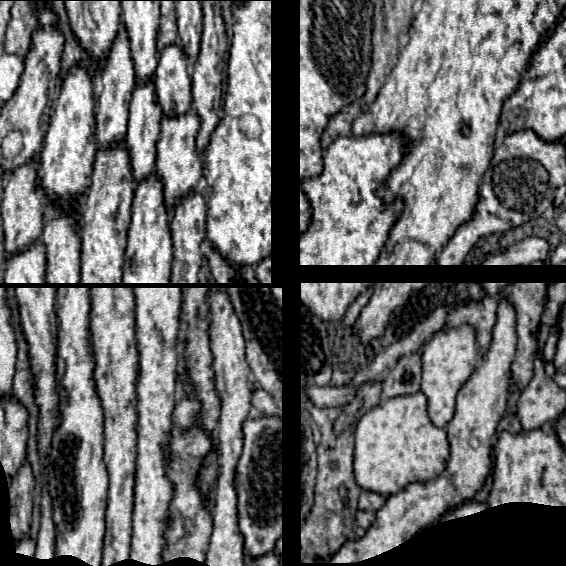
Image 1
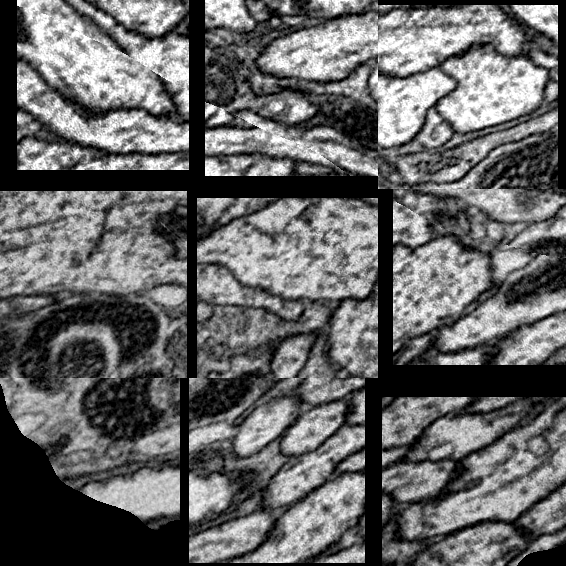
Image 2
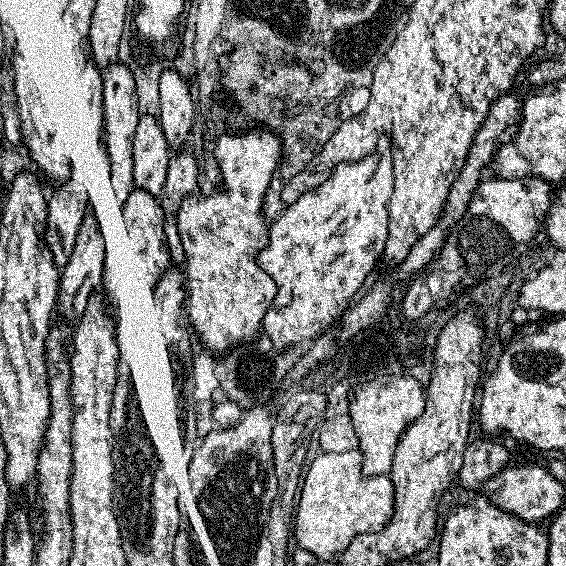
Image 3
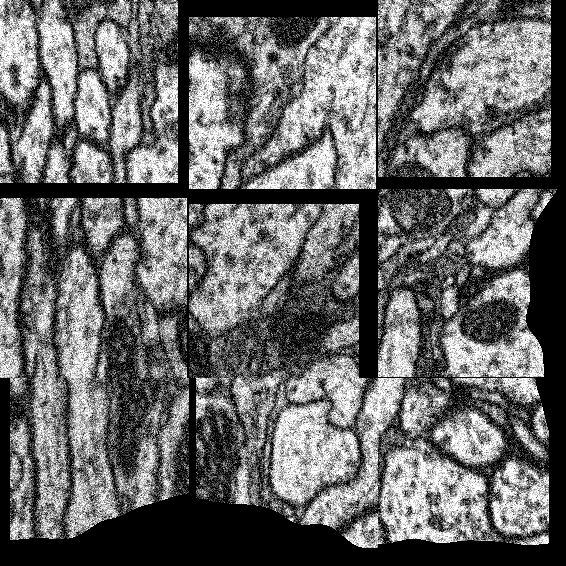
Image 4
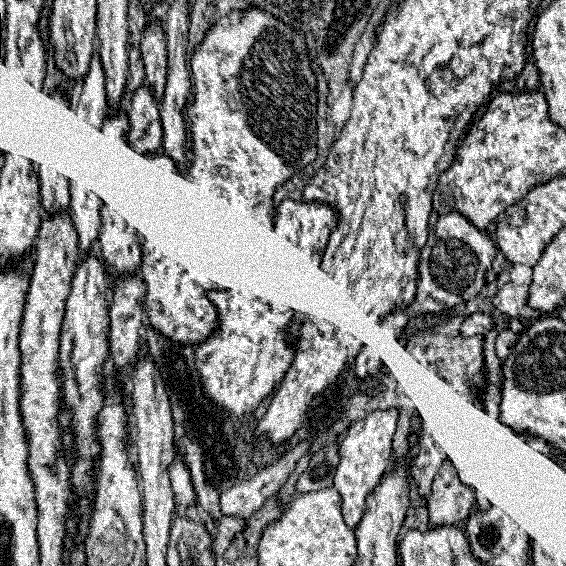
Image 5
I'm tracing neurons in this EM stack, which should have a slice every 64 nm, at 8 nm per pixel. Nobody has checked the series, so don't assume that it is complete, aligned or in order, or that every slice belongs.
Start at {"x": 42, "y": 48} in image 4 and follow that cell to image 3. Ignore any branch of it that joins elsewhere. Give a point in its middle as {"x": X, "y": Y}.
{"x": 121, "y": 107}

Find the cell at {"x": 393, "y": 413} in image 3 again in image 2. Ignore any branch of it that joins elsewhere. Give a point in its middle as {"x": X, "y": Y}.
{"x": 392, "y": 111}

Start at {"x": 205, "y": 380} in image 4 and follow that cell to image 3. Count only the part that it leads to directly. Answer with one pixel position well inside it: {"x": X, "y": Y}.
{"x": 226, "y": 413}

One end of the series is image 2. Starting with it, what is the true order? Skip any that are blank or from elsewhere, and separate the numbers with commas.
2, 3, 4, 1, 5

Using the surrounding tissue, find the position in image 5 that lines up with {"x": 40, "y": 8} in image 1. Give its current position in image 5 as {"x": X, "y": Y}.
{"x": 19, "y": 46}

